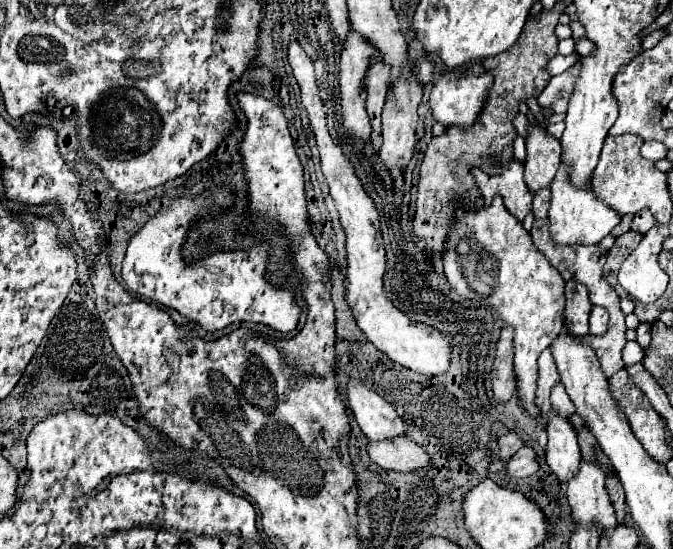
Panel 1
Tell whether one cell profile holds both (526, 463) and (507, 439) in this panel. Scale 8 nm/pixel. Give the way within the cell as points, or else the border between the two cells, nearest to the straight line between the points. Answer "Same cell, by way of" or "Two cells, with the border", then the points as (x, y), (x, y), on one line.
Two cells, with the border (506, 464), (508, 463), (508, 460), (512, 456), (514, 456), (514, 454), (516, 454), (516, 452), (520, 448), (522, 448), (523, 445)

